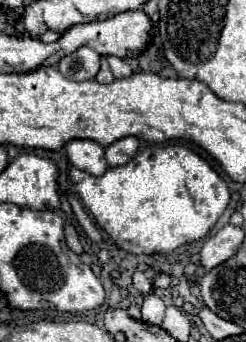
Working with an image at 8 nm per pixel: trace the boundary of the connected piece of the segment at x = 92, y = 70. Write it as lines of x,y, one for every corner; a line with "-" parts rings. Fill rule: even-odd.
80,47
78,51
66,55
58,63
60,73
72,81
86,81
94,79
100,71
100,55
90,47

